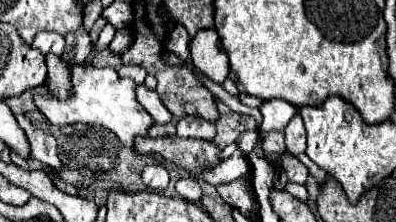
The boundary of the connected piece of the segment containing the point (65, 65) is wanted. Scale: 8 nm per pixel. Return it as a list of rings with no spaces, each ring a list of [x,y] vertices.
[[[71,44],[61,56],[45,56],[47,80],[45,88],[49,96],[59,96],[59,100],[71,96],[71,64],[75,56],[75,44]]]

